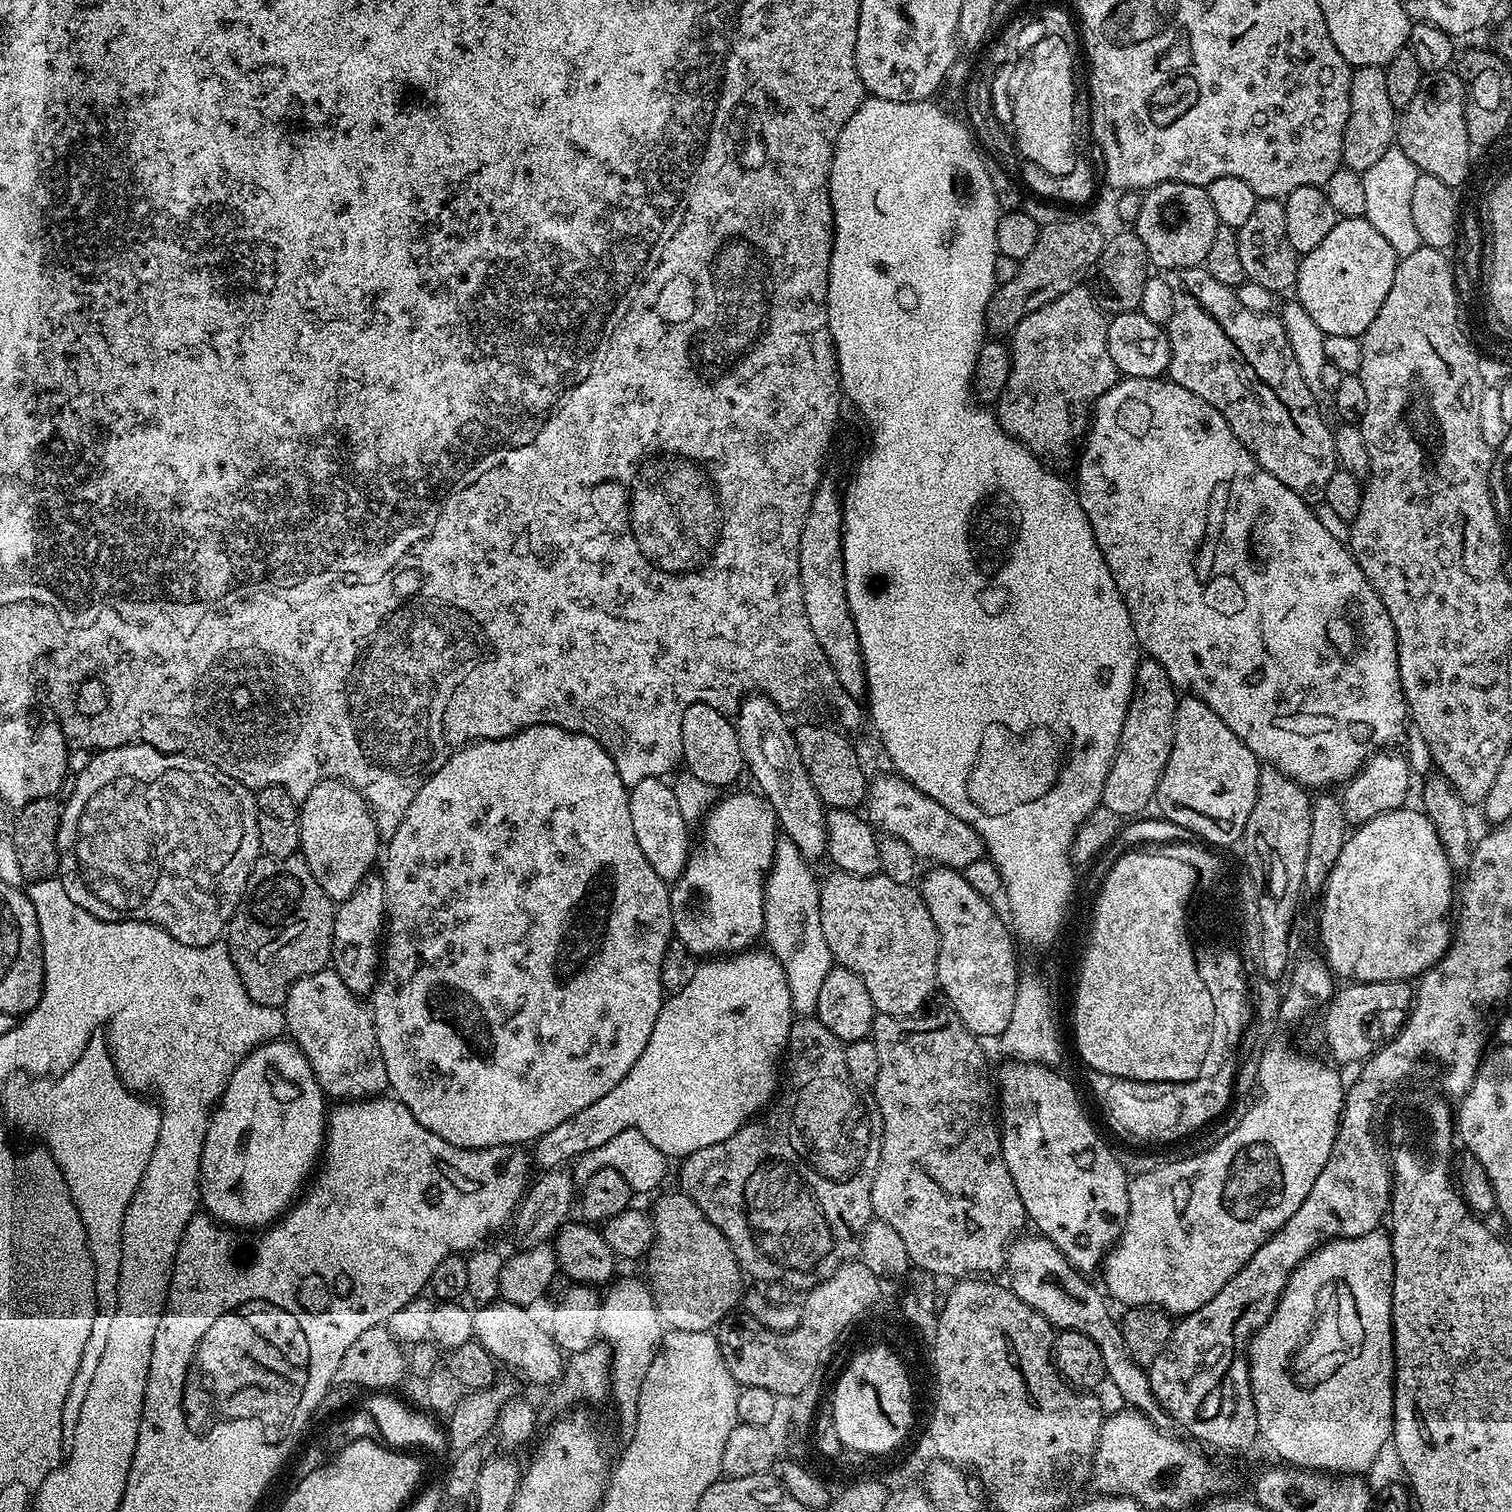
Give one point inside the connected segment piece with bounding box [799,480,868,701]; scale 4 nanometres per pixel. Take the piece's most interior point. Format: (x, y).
(821, 570)

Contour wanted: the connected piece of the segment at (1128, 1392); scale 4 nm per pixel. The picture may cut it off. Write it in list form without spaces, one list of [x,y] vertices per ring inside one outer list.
[[[1021,1234],[1008,1245],[1006,1257],[1007,1287],[1026,1306],[1030,1306],[1042,1318],[1046,1318],[1053,1329],[1066,1332],[1086,1334],[1094,1346],[1098,1346],[1098,1354],[1102,1354],[1104,1375],[1107,1383],[1116,1387],[1116,1392],[1125,1401],[1127,1407],[1136,1409],[1151,1424],[1164,1430],[1170,1424],[1168,1411],[1156,1401],[1152,1387],[1148,1381],[1146,1368],[1133,1360],[1123,1342],[1122,1332],[1117,1317],[1112,1317],[1108,1309],[1109,1301],[1099,1287],[1087,1284],[1085,1277],[1077,1272],[1068,1259],[1050,1242],[1039,1234]]]

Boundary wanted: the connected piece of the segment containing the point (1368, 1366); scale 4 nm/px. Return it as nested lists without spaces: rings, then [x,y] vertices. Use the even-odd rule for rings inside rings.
[[[1377,1230],[1353,1240],[1330,1240],[1292,1272],[1274,1314],[1247,1343],[1249,1385],[1257,1412],[1258,1436],[1284,1459],[1281,1461],[1285,1465],[1329,1474],[1364,1474],[1379,1458],[1384,1444],[1386,1448],[1389,1443],[1392,1378],[1396,1371],[1396,1357],[1392,1355],[1393,1282],[1392,1242],[1387,1231]],[[1340,1280],[1352,1283],[1356,1309],[1350,1297],[1340,1300]],[[1350,1357],[1352,1372],[1346,1372],[1341,1365]]]

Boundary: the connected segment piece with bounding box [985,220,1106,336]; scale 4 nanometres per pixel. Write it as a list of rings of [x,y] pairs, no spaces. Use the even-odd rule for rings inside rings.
[[[1088,220],[1045,223],[1038,234],[1038,242],[1034,242],[1034,250],[1020,261],[1019,272],[1013,281],[999,285],[993,292],[985,312],[987,331],[994,336],[1009,335],[1022,318],[1079,287],[1083,283],[1082,278],[1095,267],[1105,239],[1105,233],[1100,233]],[[1060,232],[1064,232],[1062,240]]]

